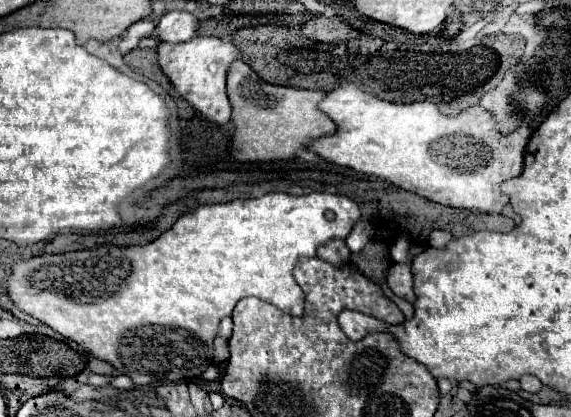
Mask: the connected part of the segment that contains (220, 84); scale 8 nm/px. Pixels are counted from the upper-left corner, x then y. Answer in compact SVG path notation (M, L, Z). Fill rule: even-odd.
M197 35L185 43L161 43L157 51L159 65L175 85L175 91L185 97L205 119L213 121L215 125L225 125L231 117L231 105L225 91L227 69L233 61L241 59L241 51L237 49L237 45L229 39Z

